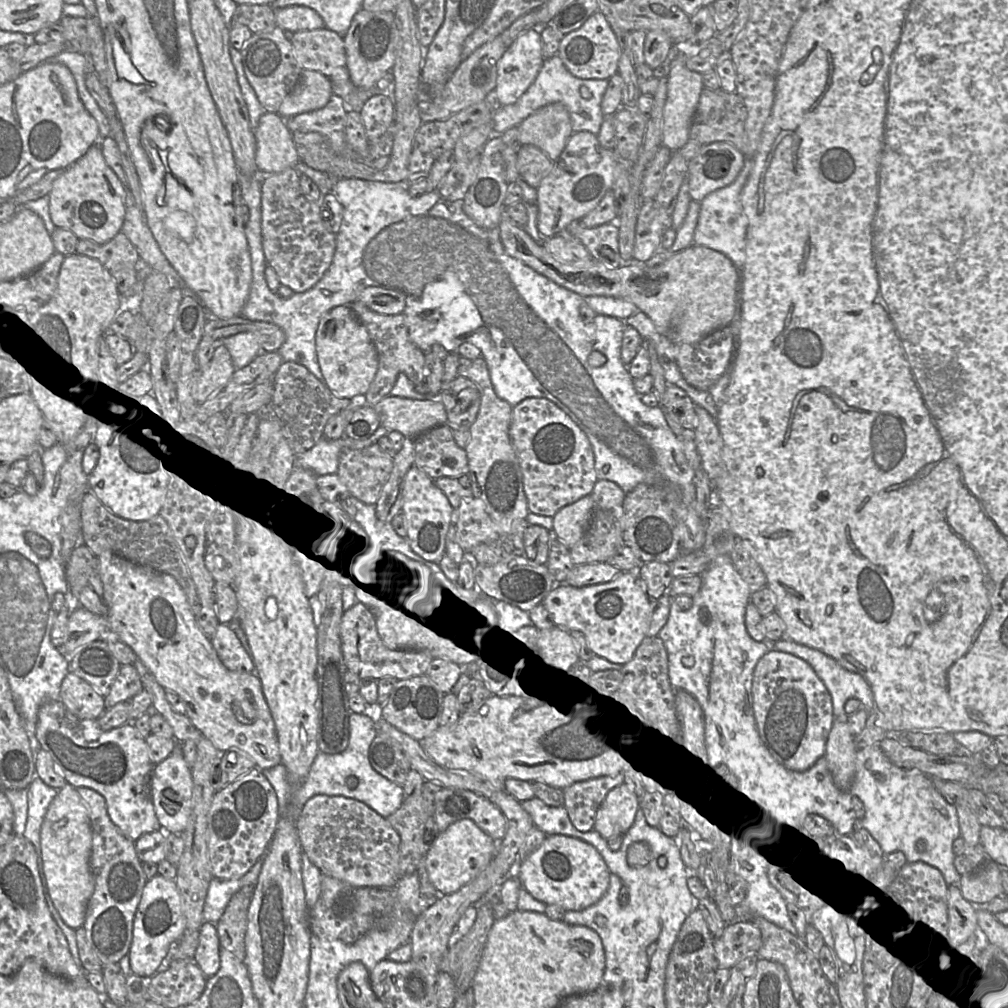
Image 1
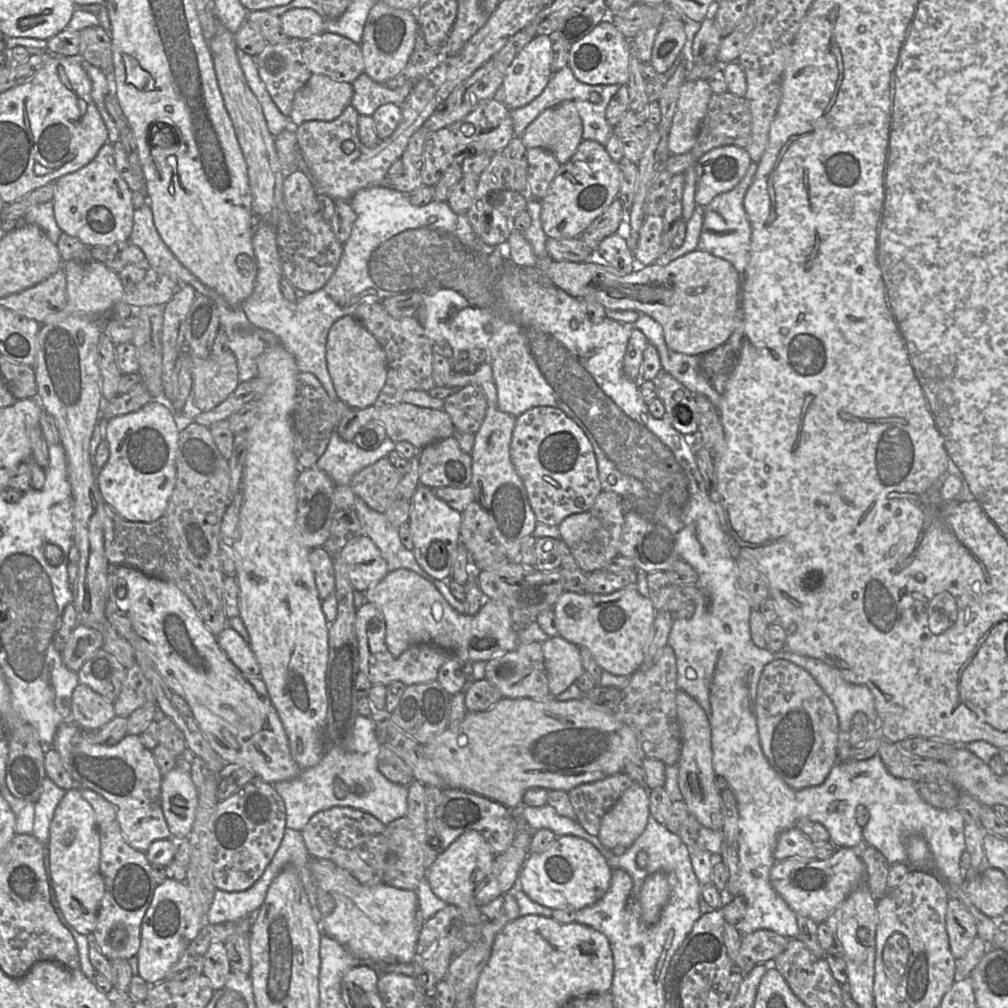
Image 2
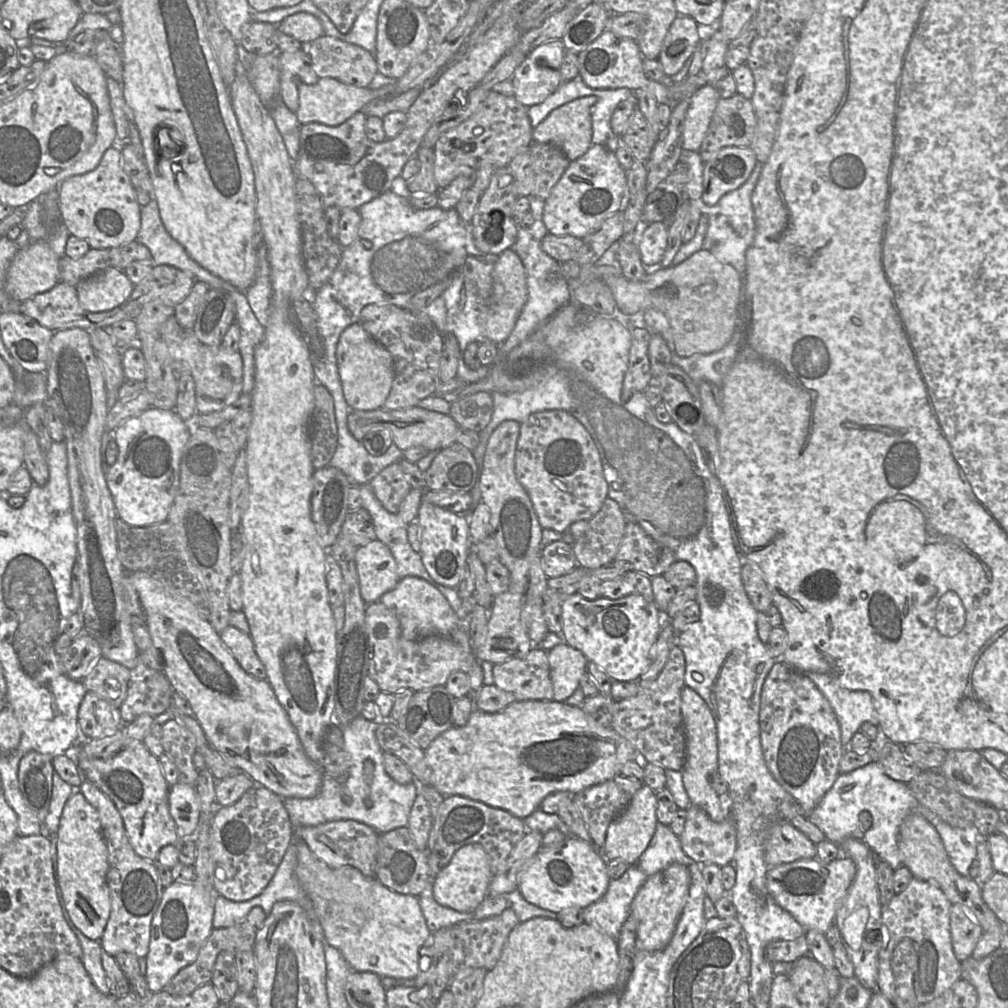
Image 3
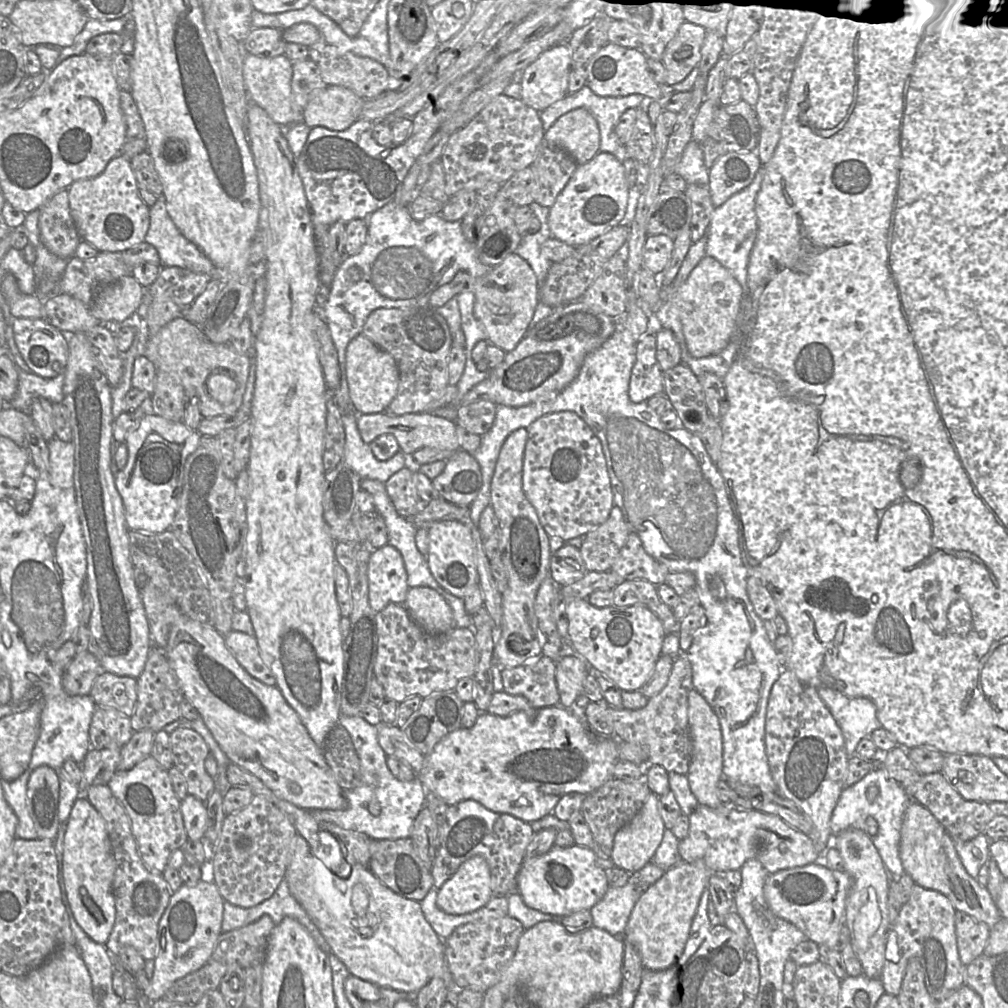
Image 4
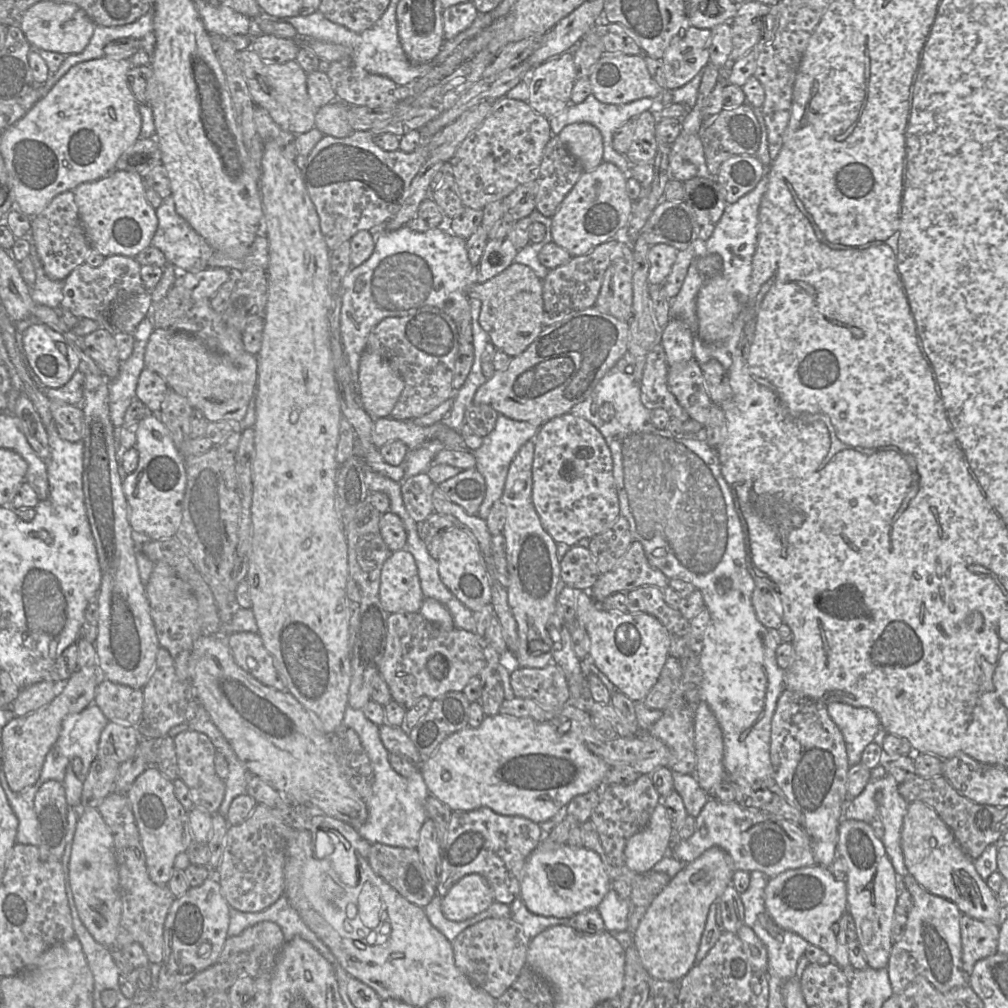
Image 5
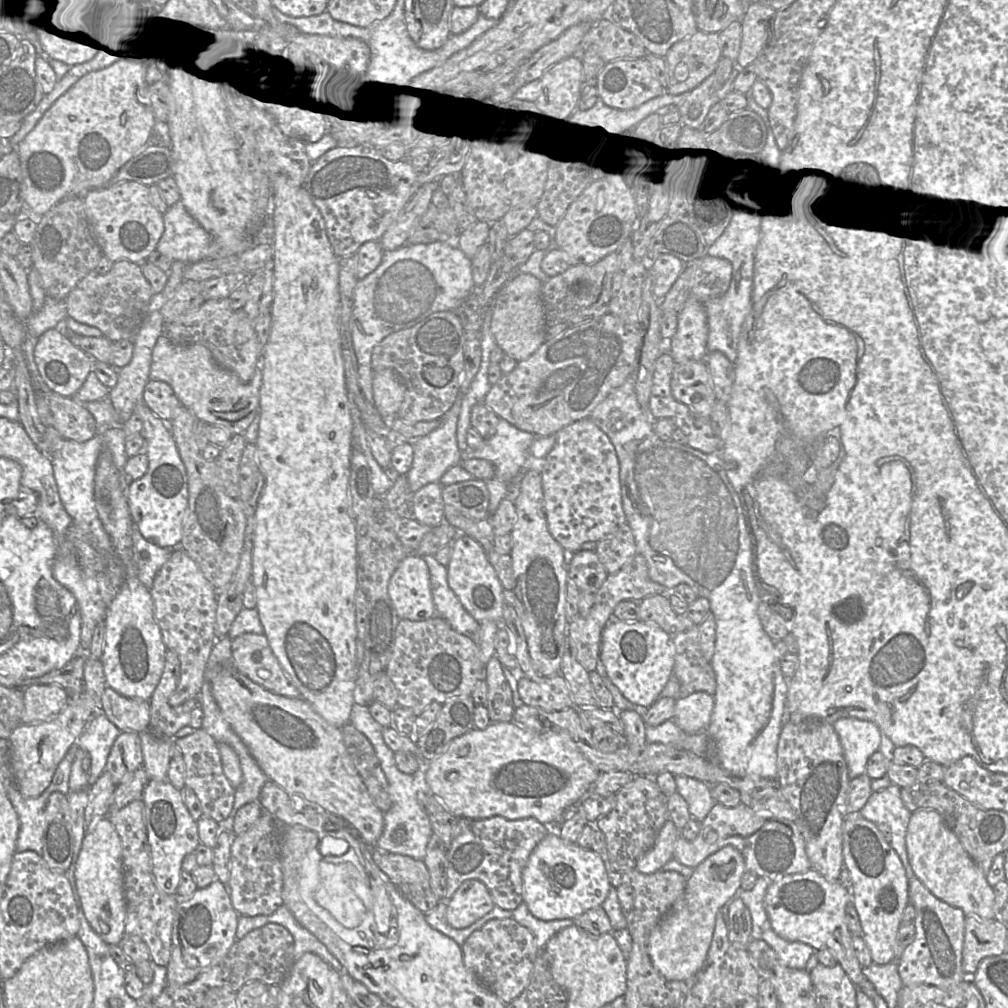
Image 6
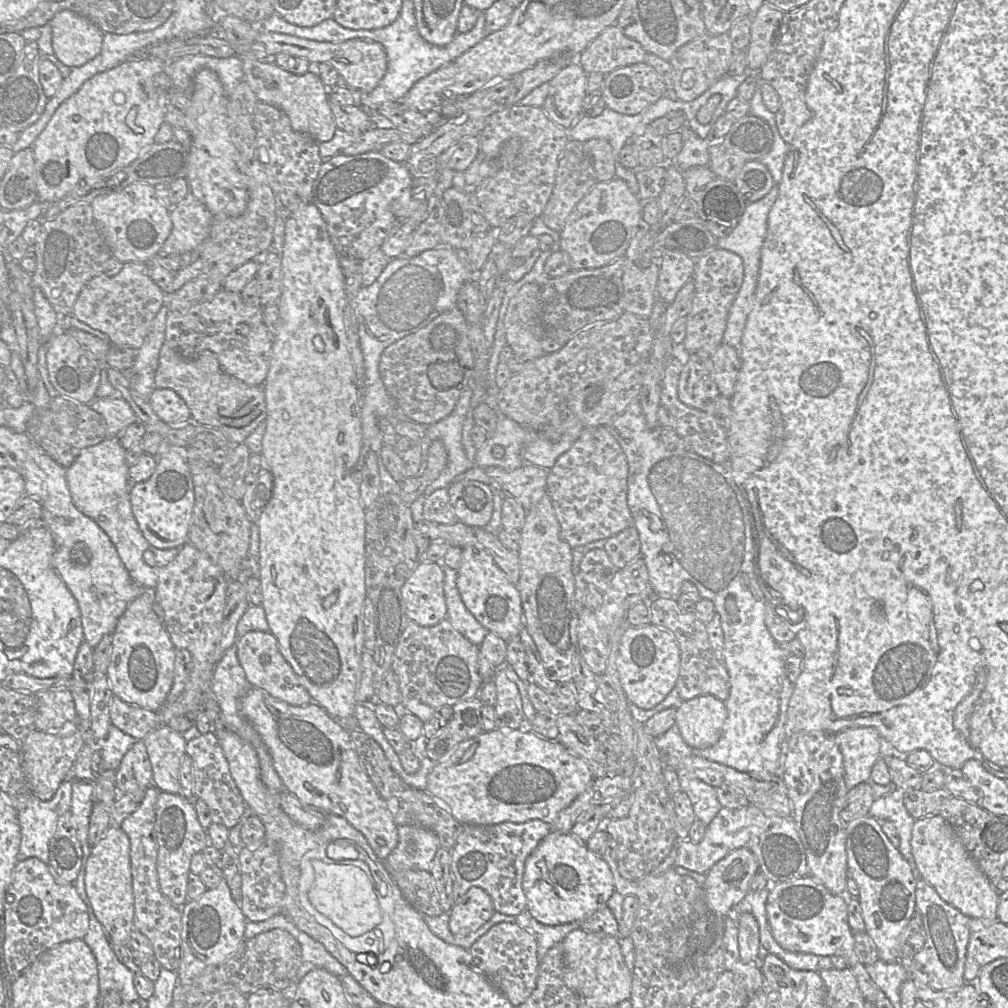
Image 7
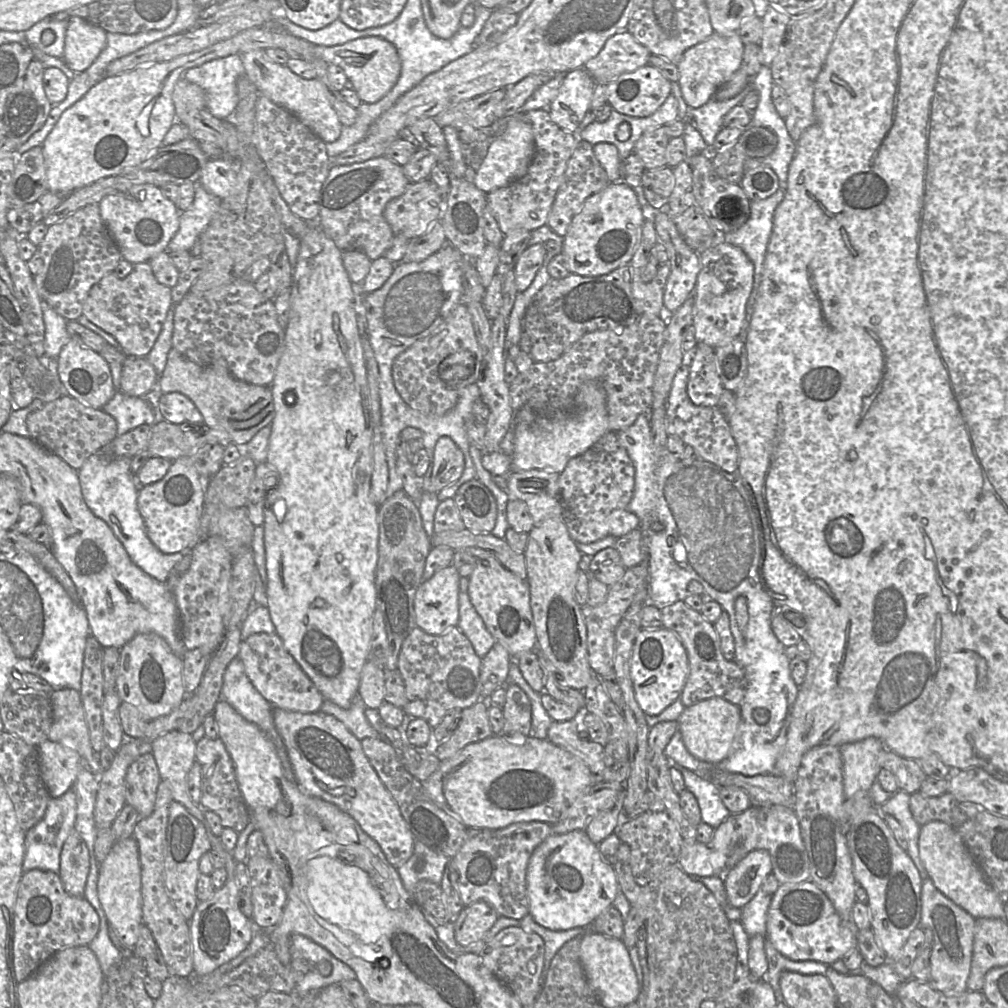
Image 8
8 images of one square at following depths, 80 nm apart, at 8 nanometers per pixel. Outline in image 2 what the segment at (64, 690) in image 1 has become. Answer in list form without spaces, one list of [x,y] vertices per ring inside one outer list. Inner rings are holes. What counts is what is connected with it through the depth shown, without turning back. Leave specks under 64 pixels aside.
[[[81,682],[71,698],[73,721],[81,728],[98,730],[116,715],[113,703]]]

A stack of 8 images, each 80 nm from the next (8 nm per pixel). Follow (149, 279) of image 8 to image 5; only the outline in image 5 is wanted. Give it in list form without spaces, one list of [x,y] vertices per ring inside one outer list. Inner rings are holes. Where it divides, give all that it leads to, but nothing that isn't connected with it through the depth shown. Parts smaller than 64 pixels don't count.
[[[110,255],[105,257],[100,266],[93,267],[85,262],[67,276],[63,281],[62,307],[79,318],[94,320],[99,327],[112,332],[112,316],[125,312],[132,298],[146,290],[140,275],[139,262],[125,255]]]

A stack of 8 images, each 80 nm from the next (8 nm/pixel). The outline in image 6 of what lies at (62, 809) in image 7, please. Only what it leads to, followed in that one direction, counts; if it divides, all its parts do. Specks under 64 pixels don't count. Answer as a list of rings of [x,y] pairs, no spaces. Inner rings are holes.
[[[11,786],[6,793],[19,819],[16,852],[31,850],[42,856],[45,810],[50,791],[47,788],[37,798],[24,798],[16,786]]]

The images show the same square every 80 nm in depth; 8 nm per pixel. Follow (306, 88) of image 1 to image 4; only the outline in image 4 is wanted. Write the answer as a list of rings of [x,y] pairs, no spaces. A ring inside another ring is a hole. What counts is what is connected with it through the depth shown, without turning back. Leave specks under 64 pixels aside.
[[[327,86],[310,96],[301,112],[301,120],[310,128],[344,131],[360,117],[365,102],[347,88]]]

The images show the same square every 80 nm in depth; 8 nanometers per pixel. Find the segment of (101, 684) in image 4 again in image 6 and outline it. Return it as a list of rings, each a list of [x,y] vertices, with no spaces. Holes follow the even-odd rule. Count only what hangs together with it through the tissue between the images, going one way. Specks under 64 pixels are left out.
[[[108,686],[102,694],[101,703],[103,713],[120,731],[138,734],[148,731],[149,701],[123,696]]]

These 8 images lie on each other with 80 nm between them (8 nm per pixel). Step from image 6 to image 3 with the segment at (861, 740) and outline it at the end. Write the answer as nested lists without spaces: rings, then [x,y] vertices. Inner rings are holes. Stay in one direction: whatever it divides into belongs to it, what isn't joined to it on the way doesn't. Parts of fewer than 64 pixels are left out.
[[[817,672],[805,673],[828,700],[836,715],[841,730],[841,740],[845,748],[850,746],[853,735],[860,731],[864,722],[879,726],[878,713],[870,692],[846,688],[833,677]]]

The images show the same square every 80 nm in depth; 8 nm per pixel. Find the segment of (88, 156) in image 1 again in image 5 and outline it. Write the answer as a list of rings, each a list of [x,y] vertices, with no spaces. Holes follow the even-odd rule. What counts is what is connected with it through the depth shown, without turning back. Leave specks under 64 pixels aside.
[[[113,168],[104,177],[83,182],[74,190],[74,200],[85,234],[92,246],[104,257],[135,257],[151,244],[158,226],[156,209],[149,203],[144,180],[136,172]]]

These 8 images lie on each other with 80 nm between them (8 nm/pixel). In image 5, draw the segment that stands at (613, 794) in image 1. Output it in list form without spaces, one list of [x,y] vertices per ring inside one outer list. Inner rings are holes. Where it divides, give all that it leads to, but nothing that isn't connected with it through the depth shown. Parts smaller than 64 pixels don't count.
[[[660,802],[653,811],[648,825],[633,835],[624,849],[625,865],[631,871],[651,871],[671,848],[672,827],[667,812]]]

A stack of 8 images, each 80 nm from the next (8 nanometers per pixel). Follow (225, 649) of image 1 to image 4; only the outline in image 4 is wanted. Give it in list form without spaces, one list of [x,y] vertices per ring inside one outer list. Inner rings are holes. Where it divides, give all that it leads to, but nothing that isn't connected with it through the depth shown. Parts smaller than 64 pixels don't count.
[[[231,630],[224,639],[236,660],[252,677],[269,686],[276,686],[276,678],[262,659],[255,636]]]

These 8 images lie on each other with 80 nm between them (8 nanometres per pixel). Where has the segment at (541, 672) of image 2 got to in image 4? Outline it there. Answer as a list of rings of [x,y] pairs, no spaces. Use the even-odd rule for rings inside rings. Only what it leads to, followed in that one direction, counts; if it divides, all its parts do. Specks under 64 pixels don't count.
[[[544,654],[531,663],[503,669],[501,676],[503,692],[525,697],[535,709],[559,705],[556,662]]]

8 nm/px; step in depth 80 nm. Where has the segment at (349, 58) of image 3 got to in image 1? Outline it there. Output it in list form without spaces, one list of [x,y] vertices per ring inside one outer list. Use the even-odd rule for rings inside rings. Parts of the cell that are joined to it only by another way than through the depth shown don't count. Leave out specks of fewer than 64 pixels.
[[[323,28],[290,34],[290,41],[296,61],[303,70],[315,71],[328,78],[338,71],[343,70],[348,72],[343,36]]]

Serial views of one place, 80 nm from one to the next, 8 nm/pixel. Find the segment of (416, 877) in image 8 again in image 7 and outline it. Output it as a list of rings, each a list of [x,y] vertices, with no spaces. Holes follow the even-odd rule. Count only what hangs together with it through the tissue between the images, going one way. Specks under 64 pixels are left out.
[[[398,826],[399,842],[385,859],[396,870],[419,869],[430,872],[431,862],[441,847],[437,836],[425,829]]]

